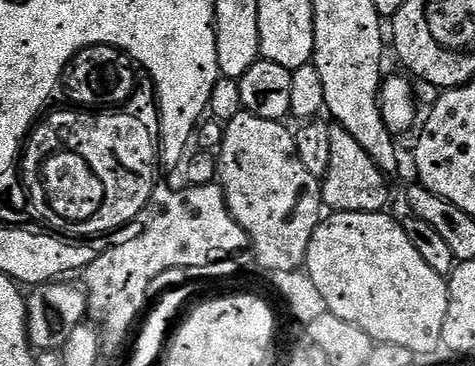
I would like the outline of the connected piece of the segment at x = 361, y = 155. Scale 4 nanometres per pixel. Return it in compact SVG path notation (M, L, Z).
M339 126L330 127L330 170L322 177L322 204L332 212L382 212L388 204L388 180L386 173Z

